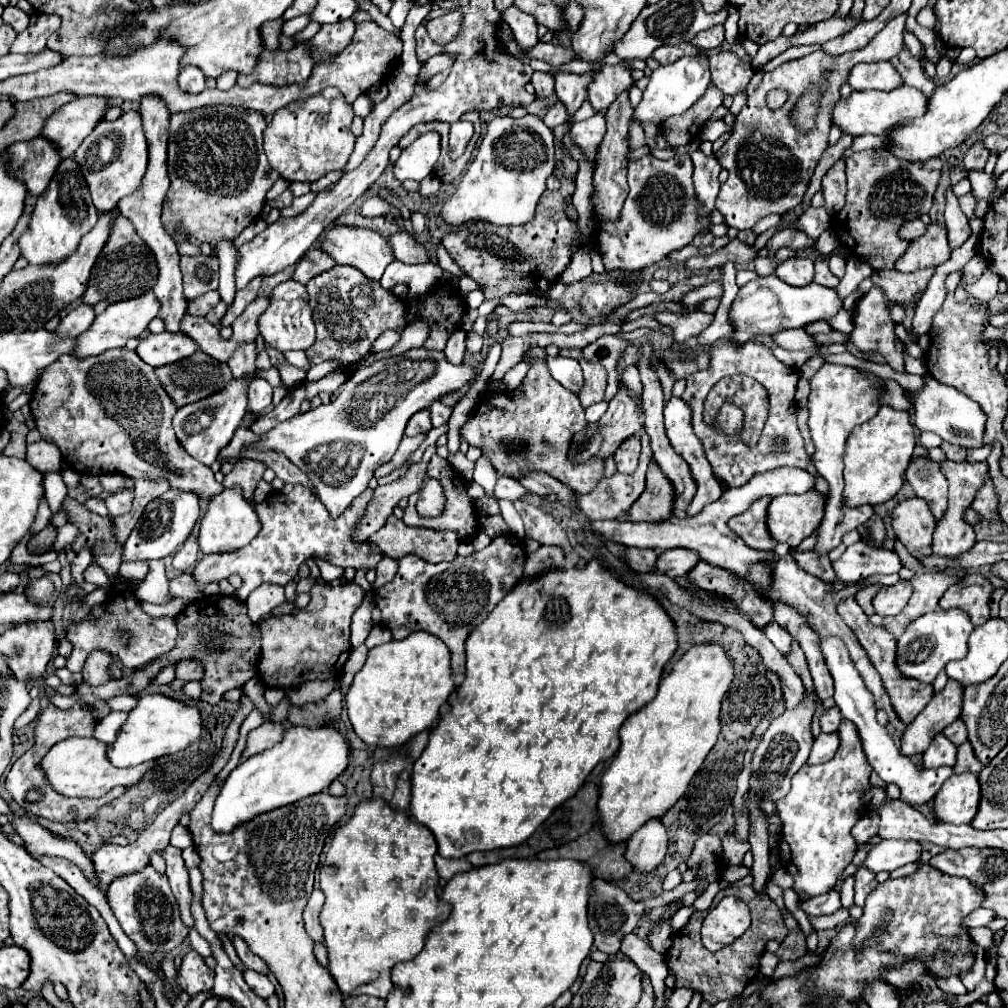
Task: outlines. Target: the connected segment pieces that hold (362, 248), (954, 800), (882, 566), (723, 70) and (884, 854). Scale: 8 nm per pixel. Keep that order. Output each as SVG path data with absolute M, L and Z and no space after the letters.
M334 225L324 231L320 249L330 253L338 265L352 265L374 281L380 281L382 271L392 261L390 247L384 245L382 235L364 227Z
M974 773L952 775L934 795L934 813L940 823L970 823L978 811L980 783Z
M862 541L850 545L840 559L832 561L840 581L858 581L876 573L898 573L902 563L894 551L878 549Z
M714 53L710 55L710 73L712 83L722 89L726 95L746 93L754 69L750 63L744 63L734 53Z
M884 839L870 849L868 857L858 867L866 867L872 873L880 873L880 871L890 873L902 865L918 861L920 853L922 853L922 845L918 841Z

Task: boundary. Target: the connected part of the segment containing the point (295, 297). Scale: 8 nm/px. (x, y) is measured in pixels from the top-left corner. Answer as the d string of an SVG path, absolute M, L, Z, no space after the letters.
M292 279L276 285L270 295L270 305L258 317L258 331L264 337L264 341L278 351L290 351L290 349L304 351L304 349L312 347L316 329L314 329L314 321L312 321L312 309L308 305L306 287Z

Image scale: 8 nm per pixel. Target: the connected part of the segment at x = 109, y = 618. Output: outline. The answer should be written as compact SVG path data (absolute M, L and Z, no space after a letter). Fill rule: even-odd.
M148 561L123 562L120 567L118 581L112 585L110 599L106 603L106 613L98 617L90 617L78 625L72 625L66 633L66 639L72 643L72 653L66 659L66 669L80 671L88 653L94 649L110 651L118 661L122 661L128 669L140 669L142 665L158 659L160 655L168 653L176 643L176 625L174 619L152 619L140 609L140 601L134 597L134 587L144 581L148 575ZM128 635L128 637L122 637Z

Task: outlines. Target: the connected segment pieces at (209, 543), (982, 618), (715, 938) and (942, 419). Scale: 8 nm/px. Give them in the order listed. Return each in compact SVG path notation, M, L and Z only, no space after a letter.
M224 489L220 495L216 495L208 503L208 511L200 521L200 551L202 553L228 553L228 551L238 551L244 545L248 545L260 531L260 519L254 511L254 507L242 497L242 491L234 489Z
M978 573L966 575L960 583L954 583L940 599L940 609L962 609L970 615L974 627L988 621L988 601L992 595L992 585Z
M724 897L714 909L708 911L702 923L702 943L710 951L718 951L750 927L750 909L738 897Z
M924 377L924 387L914 393L906 393L914 407L914 425L920 431L934 431L938 433L944 441L952 445L960 445L964 449L976 449L982 447L982 437L984 437L984 423L986 415L982 413L980 405L966 397L964 393L952 389L950 385L938 383L932 377Z

